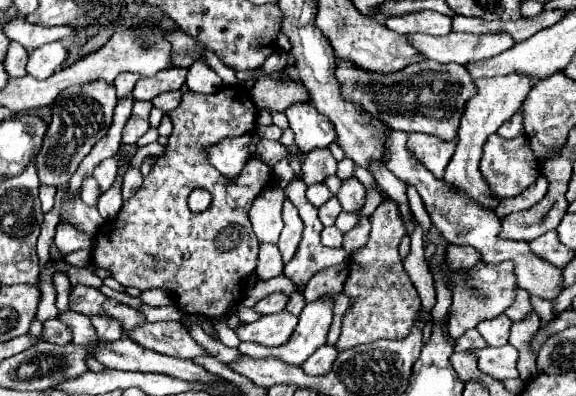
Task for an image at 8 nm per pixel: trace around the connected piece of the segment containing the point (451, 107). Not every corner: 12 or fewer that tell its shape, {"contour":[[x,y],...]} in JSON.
{"contour":[[338,60],[342,98],[394,130],[456,136],[464,66],[392,74]]}

